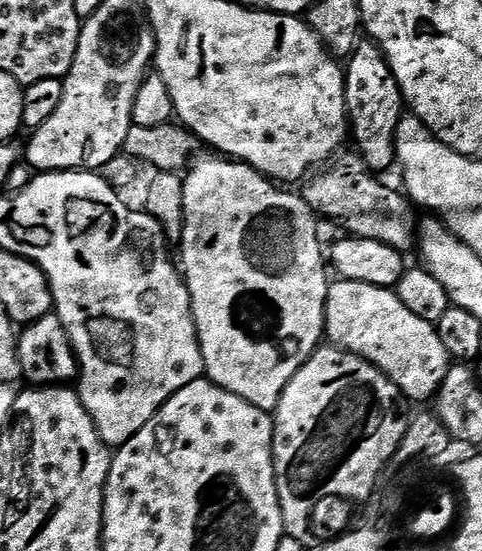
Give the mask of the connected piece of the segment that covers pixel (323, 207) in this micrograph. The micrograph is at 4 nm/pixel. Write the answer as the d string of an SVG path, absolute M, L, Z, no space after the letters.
M339 154L329 166L313 176L314 180L311 178L305 184L306 203L315 215L323 220L339 219L350 230L347 232L351 236L375 239L384 245L392 245L392 249L403 253L413 252L416 247L416 219L414 223L413 217L410 216L411 200L401 190L398 192L385 187L378 180L381 178L366 166L366 161L361 155L346 154Z

